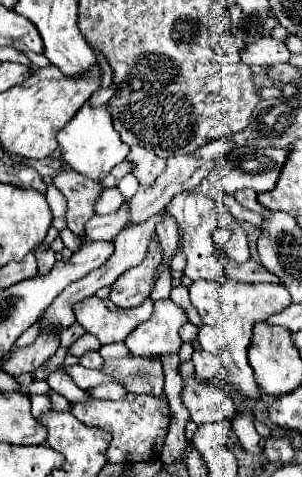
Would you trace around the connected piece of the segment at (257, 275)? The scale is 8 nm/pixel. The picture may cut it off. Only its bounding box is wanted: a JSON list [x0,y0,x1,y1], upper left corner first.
[217,246,283,286]

